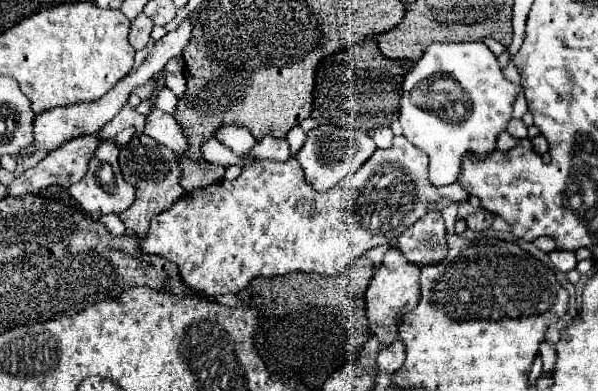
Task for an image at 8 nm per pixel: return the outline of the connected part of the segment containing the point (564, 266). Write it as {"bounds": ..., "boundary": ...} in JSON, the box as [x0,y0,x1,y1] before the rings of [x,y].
{"bounds":[547,250,576,272],"boundary":[[[555,250],[547,254],[551,263],[562,272],[569,272],[576,267],[575,252]]]}

